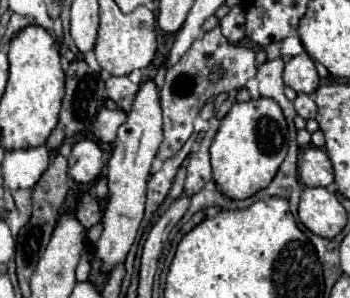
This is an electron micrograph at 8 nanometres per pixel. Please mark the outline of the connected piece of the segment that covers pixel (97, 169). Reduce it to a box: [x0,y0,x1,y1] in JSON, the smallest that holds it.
[68,138,106,184]

